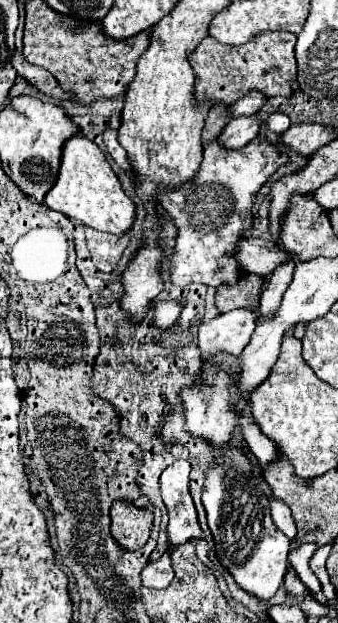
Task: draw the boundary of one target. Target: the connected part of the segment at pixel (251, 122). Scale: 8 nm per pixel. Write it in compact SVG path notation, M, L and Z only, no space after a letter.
M257 115L251 117L235 117L229 121L229 125L221 131L219 143L227 149L239 149L247 145L253 137L259 135L263 121Z

